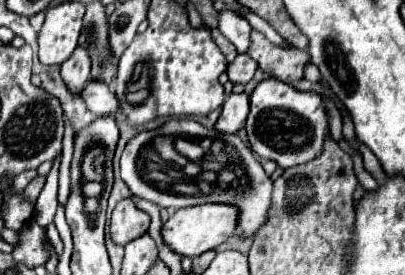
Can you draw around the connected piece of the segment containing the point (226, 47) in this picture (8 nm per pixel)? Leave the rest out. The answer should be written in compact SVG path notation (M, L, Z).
M213 28L213 30L211 30L211 38L213 38L213 42L219 46L219 50L225 54L225 58L227 58L229 62L233 62L233 58L237 56L235 46L233 46L227 38L223 38L223 36L221 36L221 32L219 32L217 28Z

